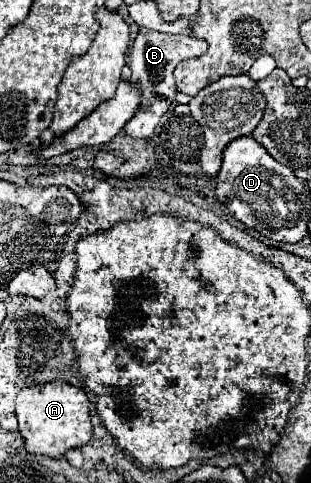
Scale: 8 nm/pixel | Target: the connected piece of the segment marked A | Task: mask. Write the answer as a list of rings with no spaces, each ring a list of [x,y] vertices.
[[[53,380],[43,386],[23,388],[17,394],[17,418],[19,432],[25,438],[25,446],[31,454],[59,458],[69,448],[81,448],[91,440],[89,398],[81,388],[71,386],[65,380]]]

